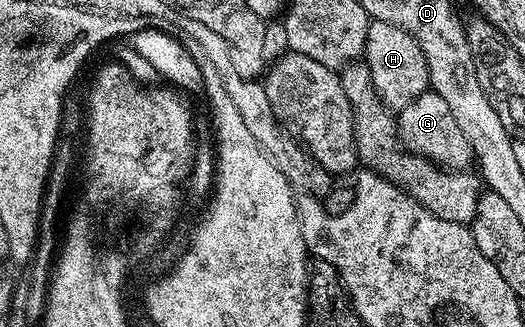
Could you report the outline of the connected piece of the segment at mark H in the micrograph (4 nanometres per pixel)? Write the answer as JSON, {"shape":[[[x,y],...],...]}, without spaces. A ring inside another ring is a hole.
{"shape":[[[373,20],[370,23],[363,62],[369,67],[371,82],[379,98],[394,110],[406,108],[429,88],[429,67],[423,50],[419,50],[419,42],[390,22]]]}

